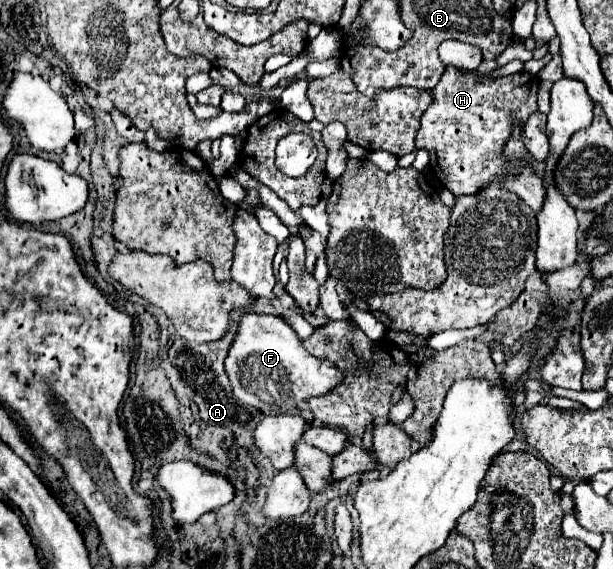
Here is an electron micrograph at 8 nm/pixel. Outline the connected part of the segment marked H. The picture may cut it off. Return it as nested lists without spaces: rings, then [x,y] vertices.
[[[446,67],[440,83],[432,89],[434,101],[426,109],[426,113],[420,119],[420,129],[416,135],[416,149],[428,149],[430,151],[430,169],[436,173],[440,183],[448,187],[454,195],[464,193],[478,193],[486,185],[492,183],[492,179],[502,171],[504,157],[502,147],[508,141],[512,133],[512,119],[520,119],[522,123],[538,109],[536,107],[536,91],[538,91],[538,77],[530,75],[526,71],[500,77],[494,81],[482,81],[478,83],[478,73],[464,73],[460,75],[458,67]]]

